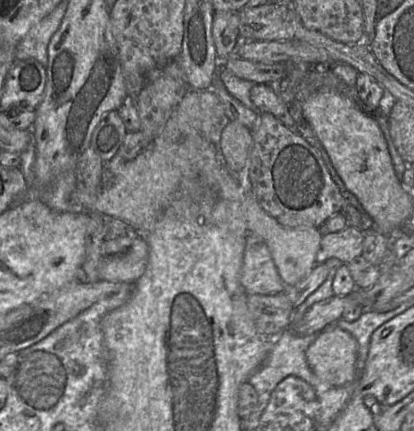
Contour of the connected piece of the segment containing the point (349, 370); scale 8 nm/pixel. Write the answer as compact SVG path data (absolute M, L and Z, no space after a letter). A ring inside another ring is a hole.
M329 324L318 333L306 351L313 373L332 387L341 387L357 378L356 339L336 324Z

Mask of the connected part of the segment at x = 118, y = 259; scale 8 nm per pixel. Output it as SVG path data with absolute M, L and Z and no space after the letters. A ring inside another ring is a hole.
M138 238L124 253L103 258L99 267L99 281L135 283L145 272L148 257L146 240Z

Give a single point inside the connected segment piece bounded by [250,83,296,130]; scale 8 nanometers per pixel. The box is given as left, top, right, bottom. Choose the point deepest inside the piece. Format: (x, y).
(264, 98)

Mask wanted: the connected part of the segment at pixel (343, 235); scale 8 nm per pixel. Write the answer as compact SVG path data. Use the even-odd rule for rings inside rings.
M355 227L323 235L316 254L316 263L321 264L330 258L337 258L343 263L349 263L361 256L364 233Z

